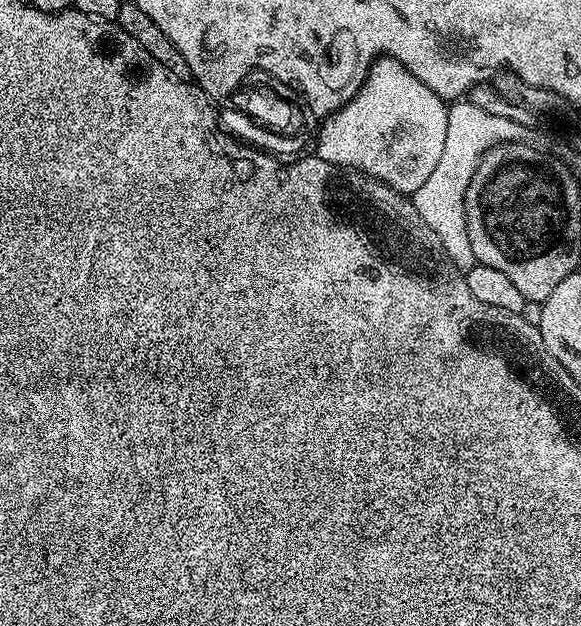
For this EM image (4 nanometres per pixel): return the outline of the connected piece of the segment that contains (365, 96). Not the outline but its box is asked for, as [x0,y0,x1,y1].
[315,56,448,197]

